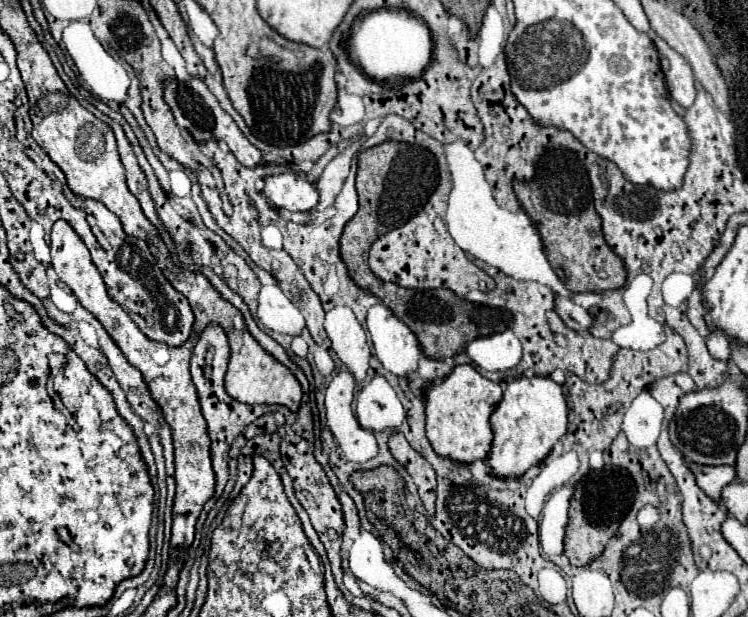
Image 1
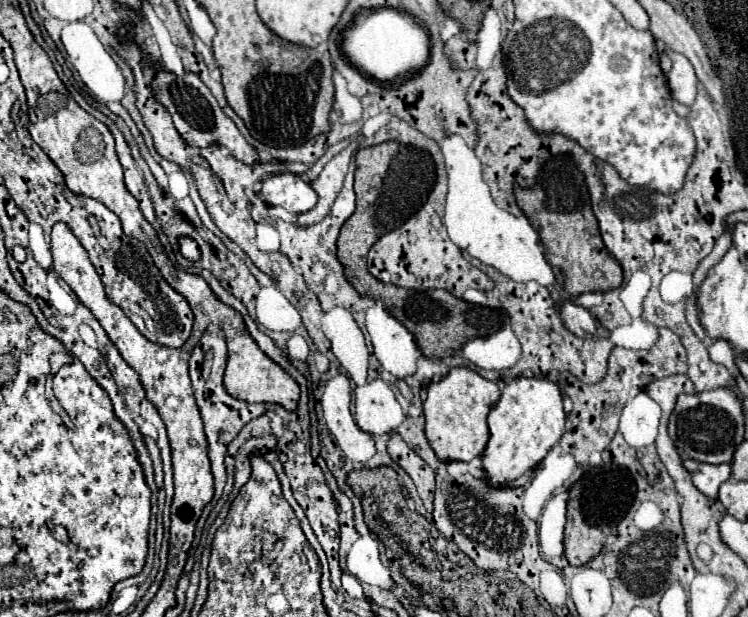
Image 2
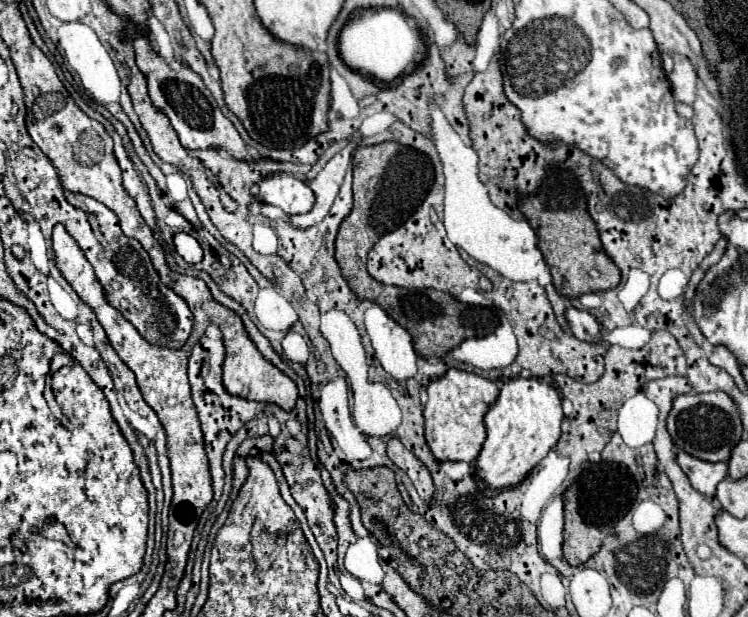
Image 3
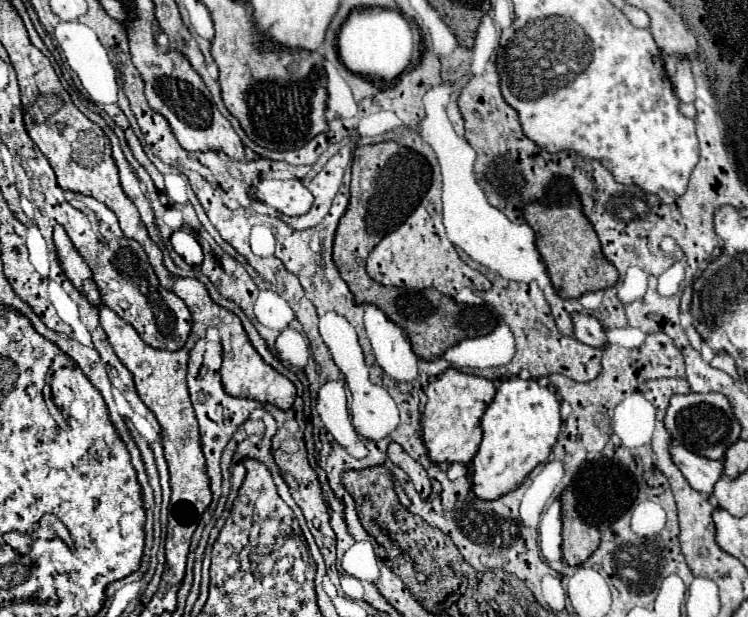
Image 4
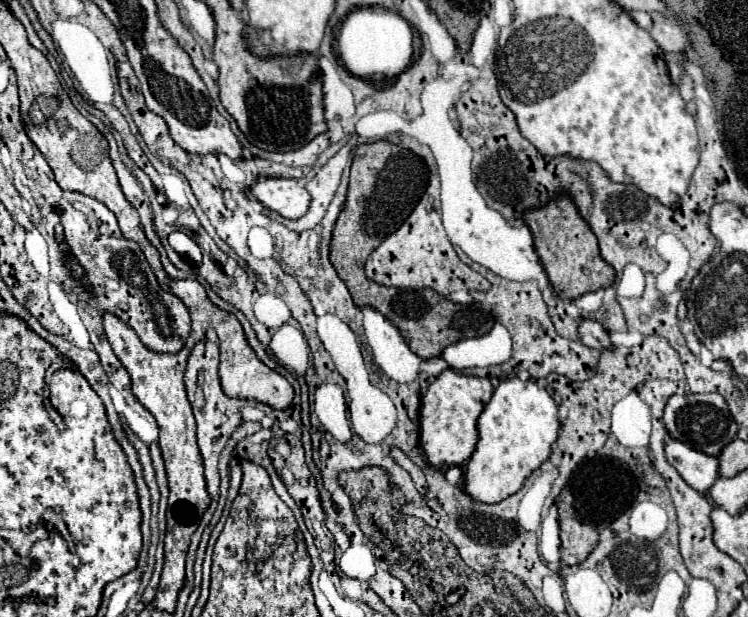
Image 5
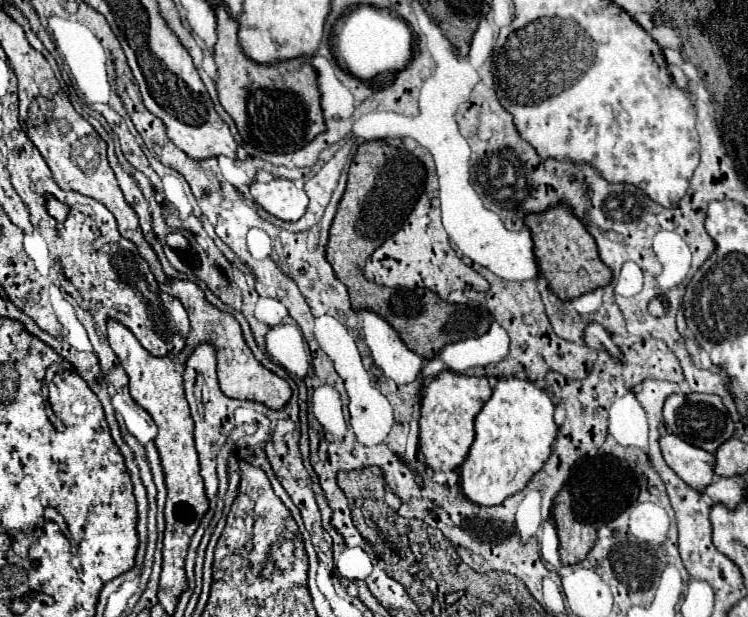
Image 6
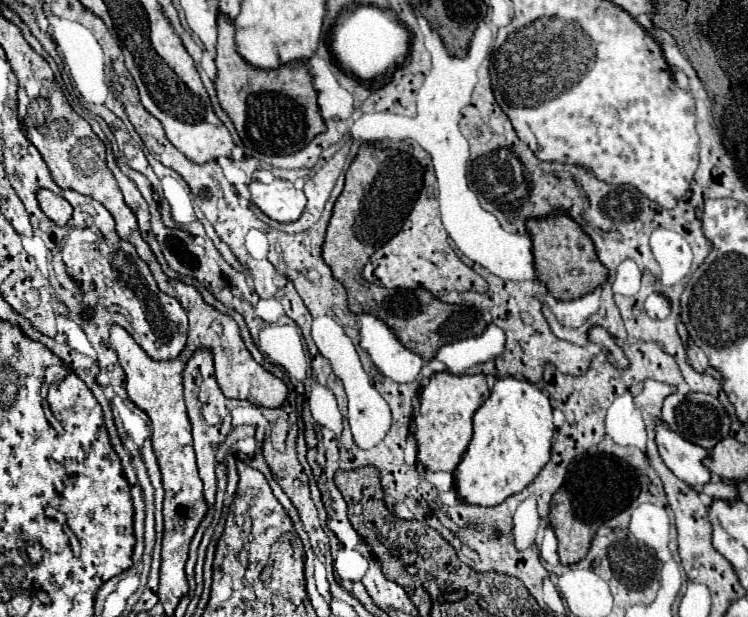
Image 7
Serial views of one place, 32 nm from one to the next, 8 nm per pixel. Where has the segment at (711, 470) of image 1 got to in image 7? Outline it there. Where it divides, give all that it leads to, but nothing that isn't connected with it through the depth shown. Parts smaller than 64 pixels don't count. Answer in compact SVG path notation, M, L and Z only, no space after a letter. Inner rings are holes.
M664 422L656 426L656 444L664 464L688 486L700 490L704 484L710 482L712 472L708 472L708 468L704 466L704 460L708 458L708 450L668 430Z

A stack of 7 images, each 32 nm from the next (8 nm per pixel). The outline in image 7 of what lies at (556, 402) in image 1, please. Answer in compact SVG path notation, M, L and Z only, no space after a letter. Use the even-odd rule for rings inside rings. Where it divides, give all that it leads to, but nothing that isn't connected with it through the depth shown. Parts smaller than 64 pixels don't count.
M498 378L490 398L474 414L474 438L454 472L458 494L470 504L496 506L524 490L550 460L554 432L550 400L536 384Z

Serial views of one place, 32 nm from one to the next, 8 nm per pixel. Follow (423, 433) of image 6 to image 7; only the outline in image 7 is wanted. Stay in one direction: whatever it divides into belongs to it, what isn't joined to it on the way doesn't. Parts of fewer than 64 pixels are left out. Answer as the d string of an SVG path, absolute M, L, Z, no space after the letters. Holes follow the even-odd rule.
M438 372L430 378L428 386L422 388L420 414L416 416L418 462L424 464L426 470L454 472L456 464L460 464L464 448L468 448L472 440L472 416L488 396L490 388L484 374L456 376L450 372Z

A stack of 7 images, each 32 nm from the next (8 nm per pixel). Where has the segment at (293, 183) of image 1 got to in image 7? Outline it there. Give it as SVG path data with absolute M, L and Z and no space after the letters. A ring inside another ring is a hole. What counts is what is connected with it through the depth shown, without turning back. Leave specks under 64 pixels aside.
M274 180L270 184L252 182L250 184L252 202L270 218L278 222L294 222L302 216L306 196L302 190L294 188L288 180Z

